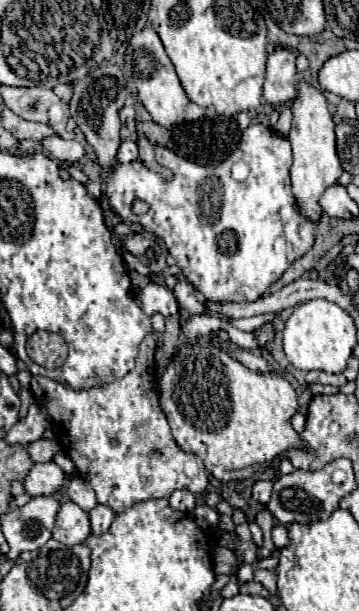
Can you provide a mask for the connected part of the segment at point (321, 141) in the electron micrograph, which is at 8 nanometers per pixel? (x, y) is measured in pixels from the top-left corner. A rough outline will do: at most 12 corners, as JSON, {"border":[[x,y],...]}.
{"border":[[299,81],[291,183],[305,217],[343,173],[323,91]]}

